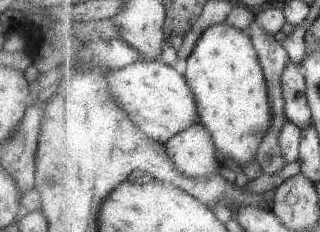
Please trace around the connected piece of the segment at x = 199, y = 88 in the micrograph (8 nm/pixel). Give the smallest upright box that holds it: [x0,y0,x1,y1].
[184,23,274,171]

